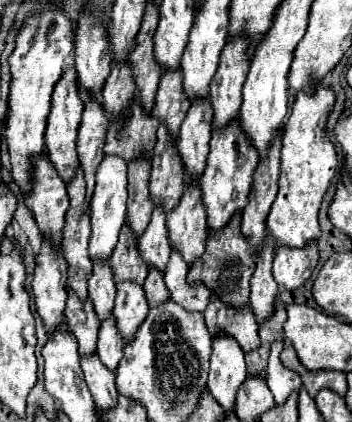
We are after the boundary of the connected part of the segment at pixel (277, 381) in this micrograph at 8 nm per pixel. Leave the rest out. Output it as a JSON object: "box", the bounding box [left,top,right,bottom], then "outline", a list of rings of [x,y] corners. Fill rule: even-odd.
{"box":[267,338,301,404],"outline":[[[277,338],[271,344],[271,354],[269,354],[269,364],[267,364],[267,384],[275,396],[277,404],[283,404],[285,398],[301,388],[301,378],[297,372],[285,368],[279,360],[279,354],[285,346],[285,338]]]}

